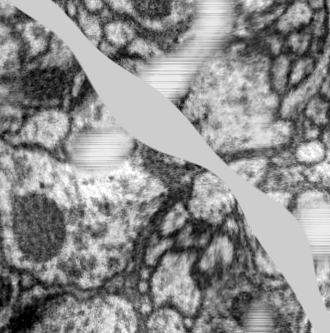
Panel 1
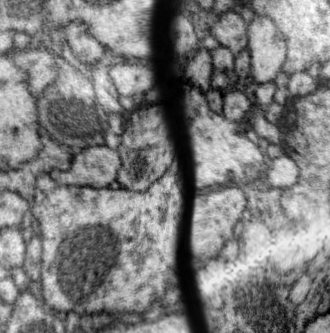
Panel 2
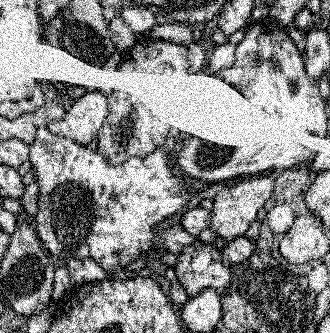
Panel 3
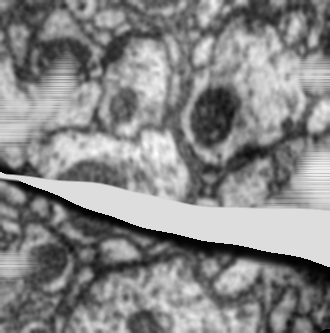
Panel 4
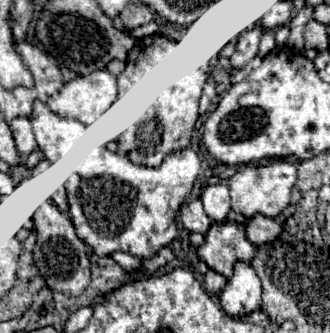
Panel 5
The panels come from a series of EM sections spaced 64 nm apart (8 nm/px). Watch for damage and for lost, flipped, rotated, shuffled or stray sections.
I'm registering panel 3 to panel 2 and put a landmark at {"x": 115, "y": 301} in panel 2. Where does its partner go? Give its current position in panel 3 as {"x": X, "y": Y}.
{"x": 100, "y": 259}

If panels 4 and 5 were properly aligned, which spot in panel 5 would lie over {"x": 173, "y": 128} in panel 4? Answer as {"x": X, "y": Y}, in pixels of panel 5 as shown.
{"x": 198, "y": 136}

